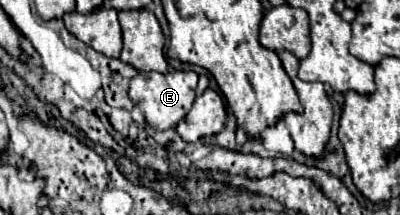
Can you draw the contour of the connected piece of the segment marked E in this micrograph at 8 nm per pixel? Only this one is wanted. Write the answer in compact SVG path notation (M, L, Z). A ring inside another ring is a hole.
M170 69L168 73L138 73L130 81L130 99L140 107L142 115L146 117L146 123L150 123L154 129L170 129L174 127L192 107L196 97L196 83L198 75L194 71L178 71Z

